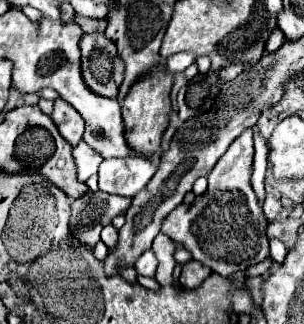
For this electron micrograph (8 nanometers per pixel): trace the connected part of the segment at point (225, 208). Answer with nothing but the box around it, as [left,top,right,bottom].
[162,129,268,277]

